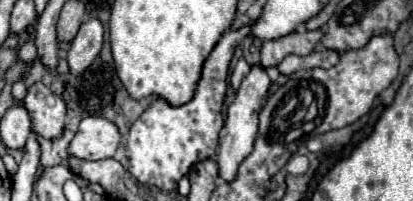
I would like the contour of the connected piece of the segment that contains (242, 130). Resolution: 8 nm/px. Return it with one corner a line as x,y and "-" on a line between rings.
261,64
251,66
251,72
243,78
237,96
233,100
233,104
227,108
227,122
219,134
219,152
217,152
217,164
219,164
219,174
231,182
235,178
235,172
239,168
239,164
243,162
243,158
251,152
253,142
255,142
255,134
257,134
257,124
259,124
259,110
265,104
267,92
271,86
271,78
267,76
265,68

